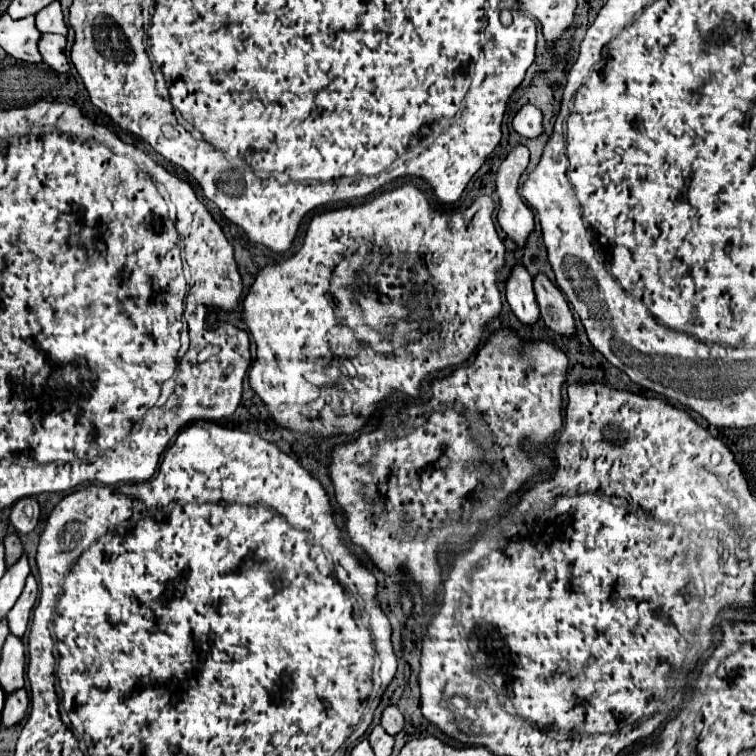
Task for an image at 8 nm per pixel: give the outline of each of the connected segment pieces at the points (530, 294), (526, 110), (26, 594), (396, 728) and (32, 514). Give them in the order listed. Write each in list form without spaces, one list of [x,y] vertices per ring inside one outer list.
[[[516,265],[512,271],[512,277],[506,283],[506,299],[510,303],[510,309],[524,325],[534,325],[540,317],[538,301],[532,289],[532,277],[528,275],[524,265]]]
[[[524,105],[514,117],[514,129],[524,139],[536,139],[544,133],[542,129],[542,113],[534,105]]]
[[[30,575],[26,579],[26,587],[22,591],[22,595],[18,597],[16,605],[10,609],[6,621],[8,621],[8,629],[12,635],[16,635],[18,639],[24,637],[26,633],[26,627],[28,627],[28,619],[30,619],[30,611],[36,603],[36,597],[38,597],[38,585],[36,585],[36,579]]]
[[[394,705],[386,707],[384,713],[382,713],[380,725],[386,729],[388,735],[398,735],[398,733],[402,731],[402,727],[404,727],[404,717],[402,717],[402,713],[398,711],[398,707],[394,707]]]
[[[32,497],[20,499],[18,503],[12,505],[10,523],[12,523],[14,531],[18,531],[18,533],[30,533],[36,527],[38,517],[40,517],[40,505]]]

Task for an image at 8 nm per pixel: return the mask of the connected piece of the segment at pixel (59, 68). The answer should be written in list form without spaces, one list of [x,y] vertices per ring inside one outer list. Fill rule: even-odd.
[[[42,35],[40,39],[40,53],[44,57],[44,63],[54,69],[56,73],[68,73],[70,63],[66,57],[66,37],[64,35]]]

